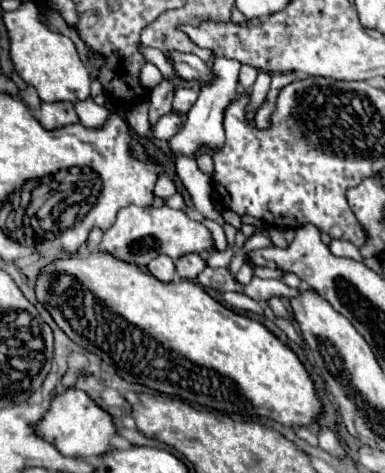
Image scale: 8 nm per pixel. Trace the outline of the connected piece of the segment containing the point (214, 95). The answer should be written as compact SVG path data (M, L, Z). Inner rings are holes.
M214 57L210 69L212 69L212 79L208 83L200 85L200 89L198 89L198 101L188 111L184 127L168 141L172 151L184 153L188 157L194 157L194 151L200 145L204 145L208 149L208 153L212 153L212 149L216 149L216 147L220 147L224 143L224 129L222 129L224 109L226 109L228 101L232 101L232 97L238 91L240 61L234 61L234 59L228 59L228 57Z

